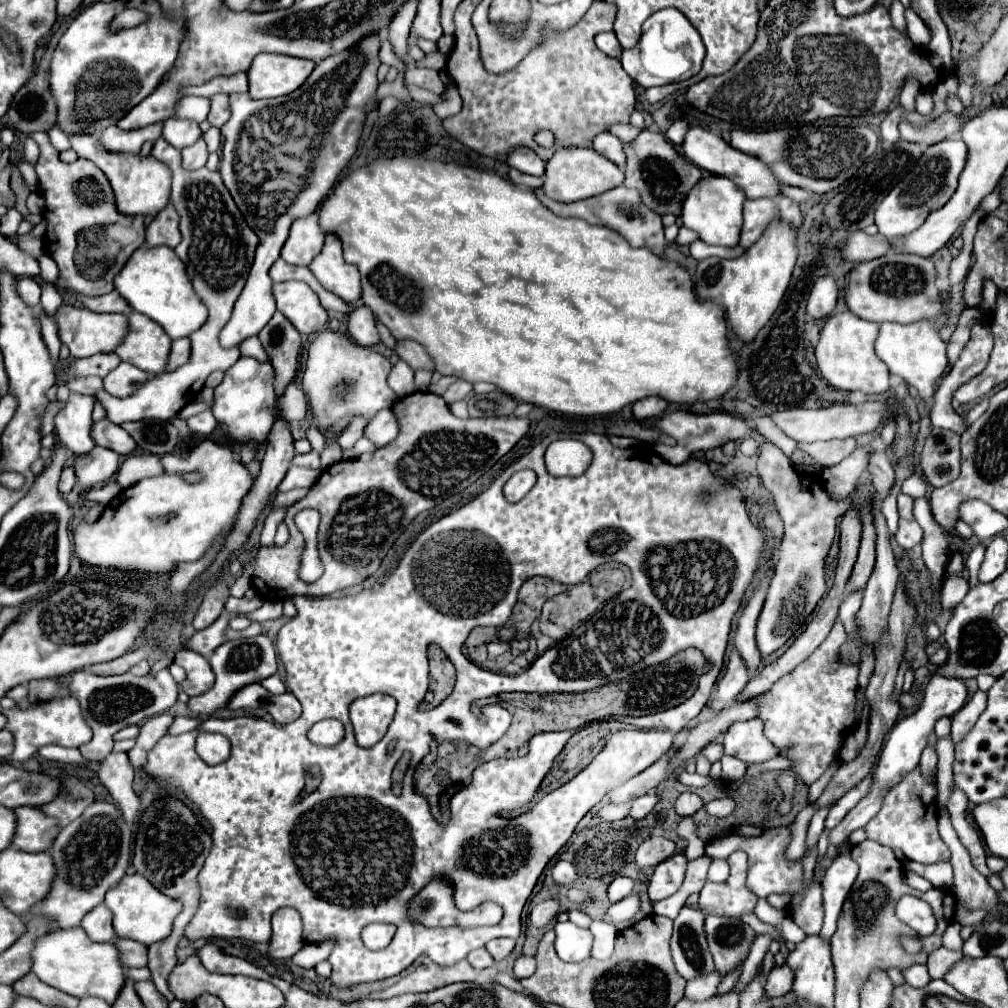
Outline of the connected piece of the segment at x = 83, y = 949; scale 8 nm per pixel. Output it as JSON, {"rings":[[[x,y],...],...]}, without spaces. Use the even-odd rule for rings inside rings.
{"rings":[[[70,928],[70,930],[50,930],[48,934],[42,934],[36,938],[36,946],[32,948],[32,972],[48,986],[58,988],[66,994],[72,994],[76,998],[86,998],[86,996],[96,996],[104,998],[108,1004],[112,1004],[124,984],[124,968],[118,960],[118,948],[112,942],[92,942],[82,928]]]}

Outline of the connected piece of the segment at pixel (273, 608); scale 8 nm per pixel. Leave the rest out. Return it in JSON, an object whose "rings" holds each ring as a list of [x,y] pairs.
{"rings":[[[266,600],[262,604],[262,608],[258,608],[256,612],[252,614],[246,614],[246,618],[250,618],[252,622],[264,622],[264,620],[278,620],[282,618],[284,612],[282,612],[282,602],[280,600]]]}

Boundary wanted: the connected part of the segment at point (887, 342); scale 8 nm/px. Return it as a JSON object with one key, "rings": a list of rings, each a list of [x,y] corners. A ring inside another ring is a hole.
{"rings":[[[914,322],[914,324],[880,324],[880,334],[876,340],[876,354],[888,370],[906,380],[906,384],[914,386],[928,410],[932,410],[934,402],[934,380],[946,372],[946,344],[936,332],[932,322]]]}

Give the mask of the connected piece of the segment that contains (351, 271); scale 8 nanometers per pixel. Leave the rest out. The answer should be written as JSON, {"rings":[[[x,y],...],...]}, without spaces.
{"rings":[[[326,234],[322,252],[310,262],[312,274],[318,282],[340,296],[344,302],[354,302],[360,298],[360,272],[356,266],[346,264],[342,258],[342,242],[334,234]]]}

